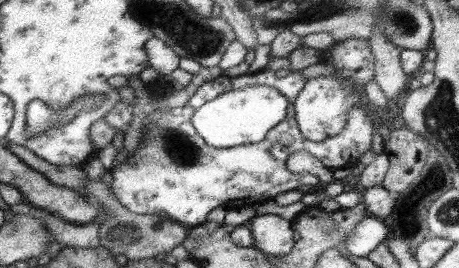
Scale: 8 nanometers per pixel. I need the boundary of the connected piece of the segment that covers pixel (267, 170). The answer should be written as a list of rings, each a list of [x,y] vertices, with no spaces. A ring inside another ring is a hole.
[[[269,68],[257,71],[255,73],[246,73],[236,77],[227,77],[220,74],[219,77],[203,83],[196,93],[189,99],[185,106],[165,109],[165,115],[159,119],[159,125],[149,125],[145,135],[140,138],[139,145],[133,152],[130,152],[119,165],[112,167],[113,182],[111,182],[112,194],[120,201],[120,204],[127,211],[133,213],[150,213],[163,215],[181,225],[187,224],[189,228],[197,225],[204,225],[209,212],[217,206],[223,206],[228,209],[237,208],[245,204],[255,205],[264,201],[273,199],[281,192],[289,190],[299,190],[303,185],[313,187],[319,182],[319,177],[311,173],[292,173],[286,167],[285,162],[293,152],[309,152],[315,156],[323,166],[332,170],[341,168],[357,168],[359,160],[363,153],[371,150],[373,125],[377,122],[370,122],[367,118],[367,112],[362,107],[351,105],[347,109],[347,123],[341,129],[341,133],[335,133],[335,136],[327,137],[319,142],[307,140],[301,134],[297,121],[295,120],[295,100],[307,84],[307,78],[301,75],[299,71],[291,71],[287,76],[278,78],[275,72]],[[249,85],[267,85],[275,87],[283,96],[289,99],[287,116],[272,128],[265,137],[265,140],[254,143],[253,145],[241,145],[231,148],[215,148],[209,146],[195,130],[191,117],[193,113],[209,100],[213,100],[225,91],[231,89],[241,89]]]

